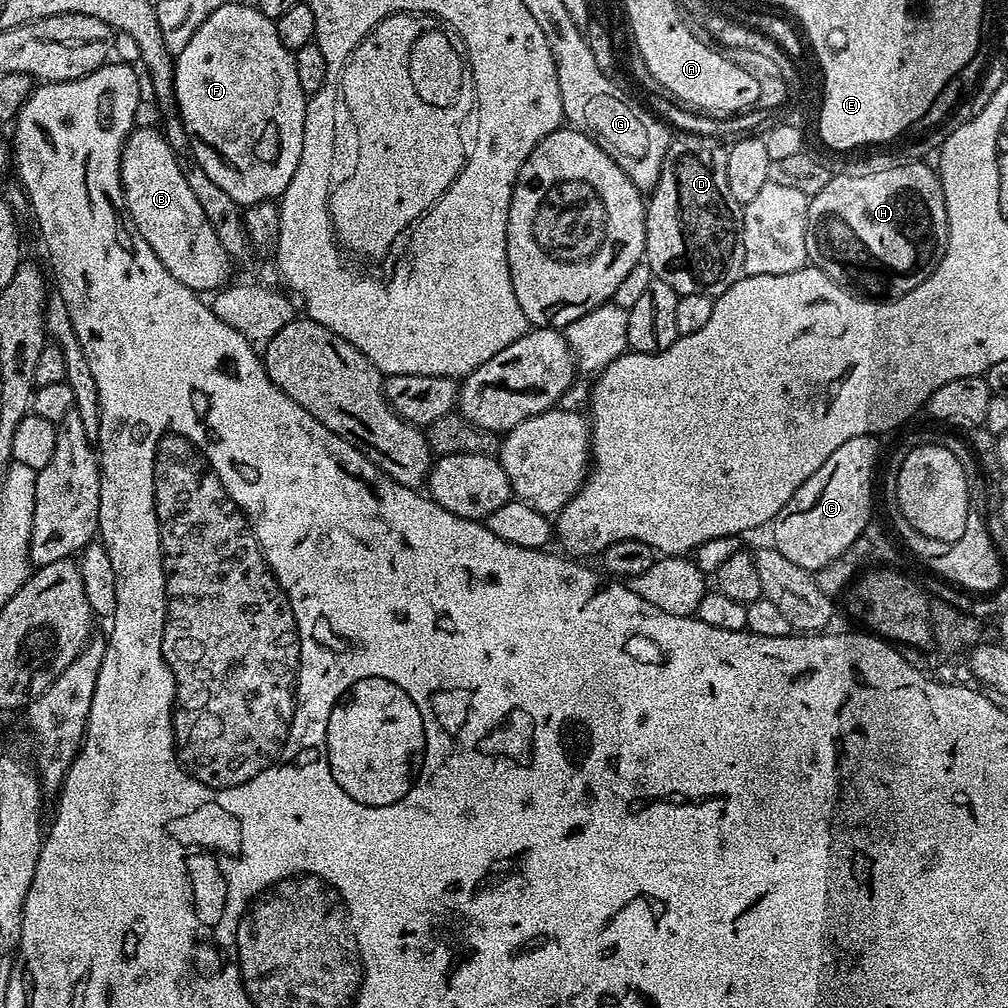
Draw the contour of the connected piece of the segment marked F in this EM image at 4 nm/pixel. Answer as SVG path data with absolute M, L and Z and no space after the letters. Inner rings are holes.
M225 2L222 6L218 6L218 10L214 10L214 14L210 14L206 18L206 22L202 22L202 26L198 26L198 30L194 30L194 38L190 38L190 42L186 42L186 47L182 51L175 53L174 63L176 65L174 82L176 83L178 115L188 135L192 156L198 158L202 170L206 170L206 174L210 174L211 180L219 188L226 190L226 194L230 194L230 198L234 198L234 202L241 206L257 204L263 200L275 201L279 198L286 190L286 186L290 186L290 178L294 178L294 170L298 170L298 158L302 158L302 130L306 122L308 101L302 86L298 86L296 57L290 49L282 46L282 38L278 38L276 21L266 18L266 14L259 12L251 3Z

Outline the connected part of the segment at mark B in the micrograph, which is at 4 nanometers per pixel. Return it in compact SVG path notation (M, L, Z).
M137 127L129 134L120 155L120 181L124 187L124 207L128 219L138 234L146 238L150 250L158 254L158 262L162 262L162 266L166 266L166 270L170 270L170 274L182 282L182 286L198 294L212 294L229 283L228 252L222 242L218 242L218 234L214 234L210 222L206 222L206 214L202 214L202 206L198 203L198 198L194 198L194 193L178 166L178 156L161 131Z

